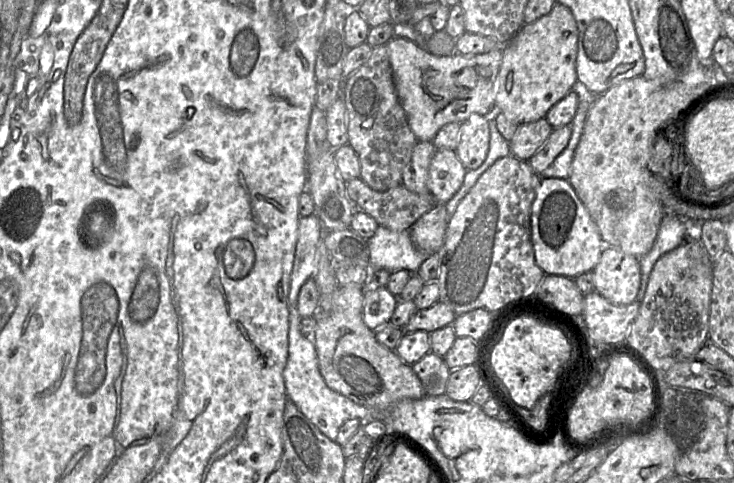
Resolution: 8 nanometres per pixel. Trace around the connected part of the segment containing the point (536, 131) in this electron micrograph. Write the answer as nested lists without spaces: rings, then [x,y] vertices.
[[[546,118],[518,125],[517,131],[509,141],[511,155],[528,161],[546,142],[553,127]]]

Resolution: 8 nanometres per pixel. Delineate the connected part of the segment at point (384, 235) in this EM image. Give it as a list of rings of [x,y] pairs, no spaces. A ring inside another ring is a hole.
[[[380,225],[368,239],[368,245],[370,271],[384,268],[389,272],[405,269],[416,273],[424,260],[431,255],[415,247],[409,230],[393,231]]]

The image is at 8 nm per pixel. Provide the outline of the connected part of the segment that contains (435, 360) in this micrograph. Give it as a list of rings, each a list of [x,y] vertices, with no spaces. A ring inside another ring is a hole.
[[[427,353],[412,369],[420,379],[425,396],[441,396],[445,394],[451,369],[447,366],[444,357]]]

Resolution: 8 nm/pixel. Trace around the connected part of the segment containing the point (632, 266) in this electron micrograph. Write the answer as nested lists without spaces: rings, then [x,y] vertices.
[[[604,245],[593,274],[595,291],[611,303],[624,306],[636,300],[641,283],[639,258]]]

